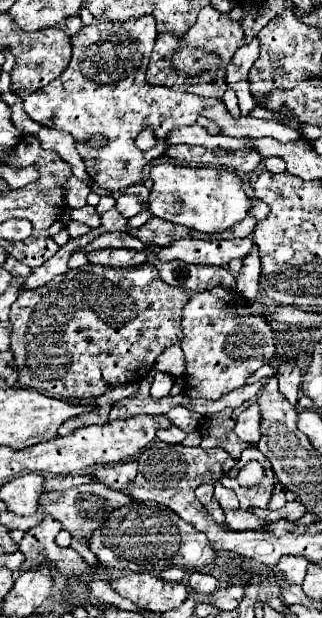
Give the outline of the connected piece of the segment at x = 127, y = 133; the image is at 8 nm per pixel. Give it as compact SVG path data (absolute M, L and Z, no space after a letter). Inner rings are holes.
M142 16L128 22L94 20L70 38L72 60L68 68L40 92L24 98L26 114L46 128L64 130L76 138L76 148L86 164L90 178L106 190L120 190L142 182L144 166L162 156L168 150L166 138L172 128L192 126L200 116L214 120L220 132L226 136L260 138L270 136L282 142L300 140L300 132L278 124L276 120L258 120L242 116L234 120L224 114L224 102L218 98L202 98L188 92L174 92L164 86L152 86L146 82L146 60L156 42L156 24L152 16ZM144 124L150 124L158 146L148 152L140 152L134 146L136 134ZM92 134L106 136L106 146L90 146L86 140Z

